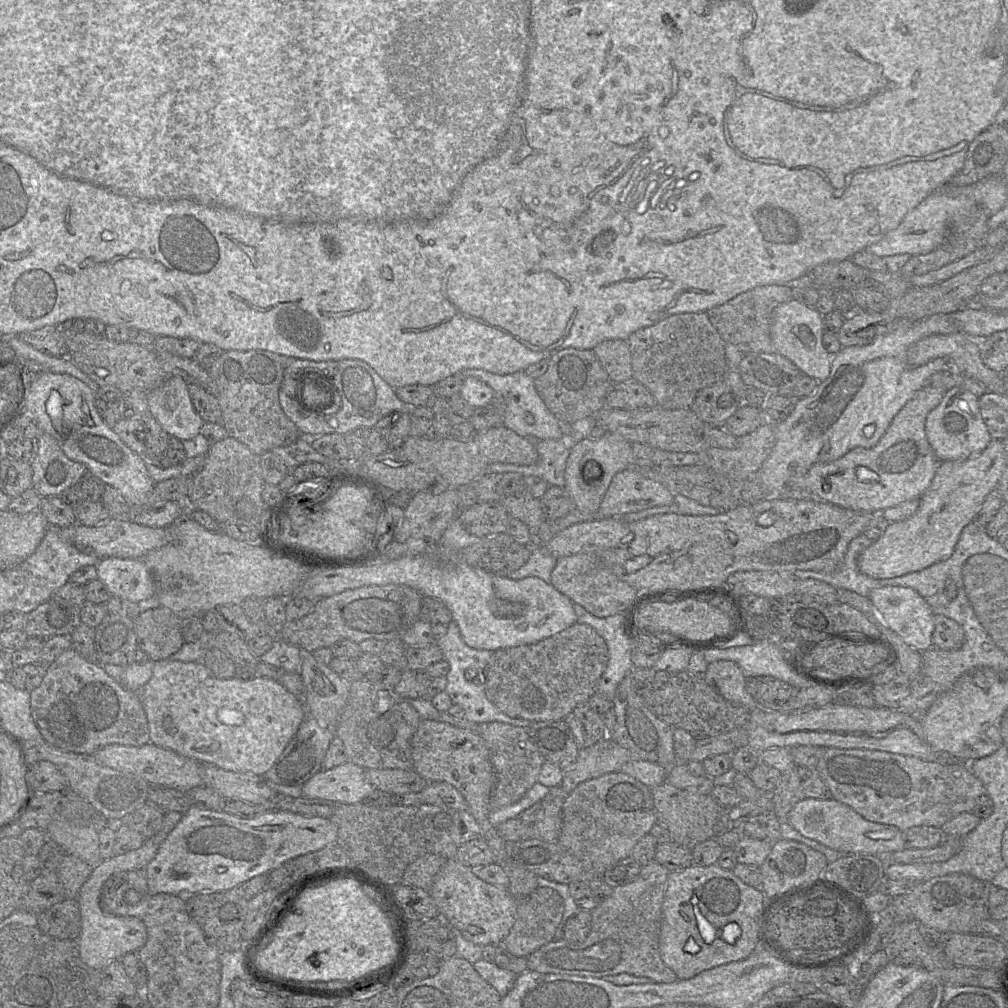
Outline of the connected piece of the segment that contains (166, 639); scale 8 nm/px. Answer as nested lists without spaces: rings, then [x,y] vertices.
[[[162,606],[141,612],[133,619],[138,648],[146,652],[153,661],[168,659],[184,644],[181,634],[182,620],[171,610]]]

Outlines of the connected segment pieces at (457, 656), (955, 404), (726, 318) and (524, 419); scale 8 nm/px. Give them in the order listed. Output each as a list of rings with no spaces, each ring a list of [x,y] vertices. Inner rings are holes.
[[[451,621],[447,625],[447,633],[439,640],[436,640],[436,644],[443,653],[443,659],[447,660],[450,665],[449,672],[446,675],[447,685],[445,691],[453,703],[463,707],[465,719],[475,724],[497,721],[523,728],[527,728],[530,725],[531,722],[528,720],[507,716],[486,697],[483,672],[494,651],[469,647],[462,639],[455,621]]]
[[[961,386],[948,390],[939,405],[929,412],[925,432],[940,462],[969,459],[985,450],[992,440],[981,417],[979,397]]]
[[[787,285],[758,286],[710,309],[706,314],[721,338],[726,343],[735,345],[743,354],[771,353],[774,351],[770,337],[772,312],[792,297],[792,289]]]
[[[465,369],[460,371],[463,376],[475,377],[488,384],[495,393],[502,394],[506,398],[506,411],[503,425],[522,437],[533,436],[537,439],[568,439],[568,426],[564,425],[546,407],[539,396],[534,379],[526,371],[518,371],[510,374],[495,374],[480,369]]]

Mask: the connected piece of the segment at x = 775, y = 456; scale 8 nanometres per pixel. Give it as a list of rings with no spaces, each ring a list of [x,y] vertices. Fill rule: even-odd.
[[[942,313],[934,314],[934,315],[925,317],[923,319],[914,321],[911,324],[911,326],[909,326],[908,328],[900,328],[892,333],[880,335],[877,338],[875,338],[873,342],[869,345],[843,347],[837,354],[832,356],[831,371],[828,378],[822,382],[819,382],[815,391],[811,395],[796,399],[794,401],[794,409],[792,413],[786,419],[777,423],[773,423],[775,437],[776,437],[775,446],[773,447],[769,456],[763,462],[759,471],[756,473],[756,478],[762,485],[762,492],[764,495],[764,499],[807,499],[807,500],[814,500],[814,501],[823,501],[818,498],[815,498],[810,492],[805,490],[804,476],[807,474],[809,469],[816,463],[833,462],[841,458],[846,453],[848,453],[849,451],[851,451],[852,449],[856,447],[863,447],[863,448],[874,447],[882,438],[882,436],[885,434],[885,432],[887,431],[894,417],[906,405],[908,401],[910,401],[920,390],[922,390],[926,386],[927,381],[930,379],[930,377],[937,372],[941,372],[947,368],[950,368],[948,361],[944,358],[937,358],[937,359],[929,361],[928,363],[924,365],[913,367],[907,361],[908,349],[914,343],[916,343],[917,341],[925,337],[936,335],[936,334],[951,334],[954,332],[958,332],[958,330],[956,328],[956,324],[953,322],[953,317],[951,316],[951,314],[942,314]]]

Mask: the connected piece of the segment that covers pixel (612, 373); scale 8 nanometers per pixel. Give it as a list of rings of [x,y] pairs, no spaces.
[[[605,340],[592,349],[612,383],[633,378],[630,346],[627,340]]]

